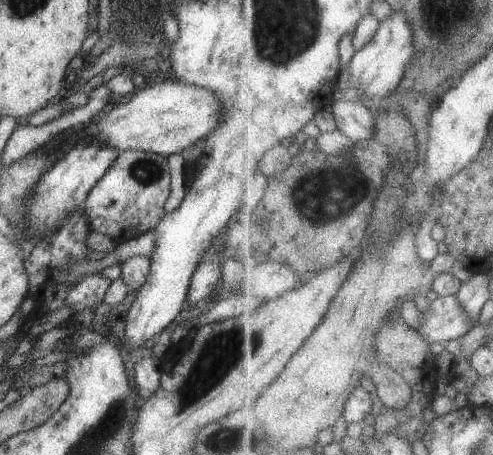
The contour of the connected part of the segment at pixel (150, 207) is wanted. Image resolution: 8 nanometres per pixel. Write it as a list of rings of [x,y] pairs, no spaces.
[[[134,149],[120,151],[84,201],[83,209],[90,217],[91,232],[105,234],[116,244],[147,233],[164,218],[165,202],[170,191],[171,174],[167,157]]]

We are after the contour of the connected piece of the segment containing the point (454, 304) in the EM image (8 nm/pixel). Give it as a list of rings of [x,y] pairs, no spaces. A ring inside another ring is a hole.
[[[439,295],[439,297],[430,303],[429,309],[425,315],[420,315],[422,326],[418,329],[431,345],[446,344],[449,340],[462,340],[474,327],[475,320],[466,310],[458,295]]]

